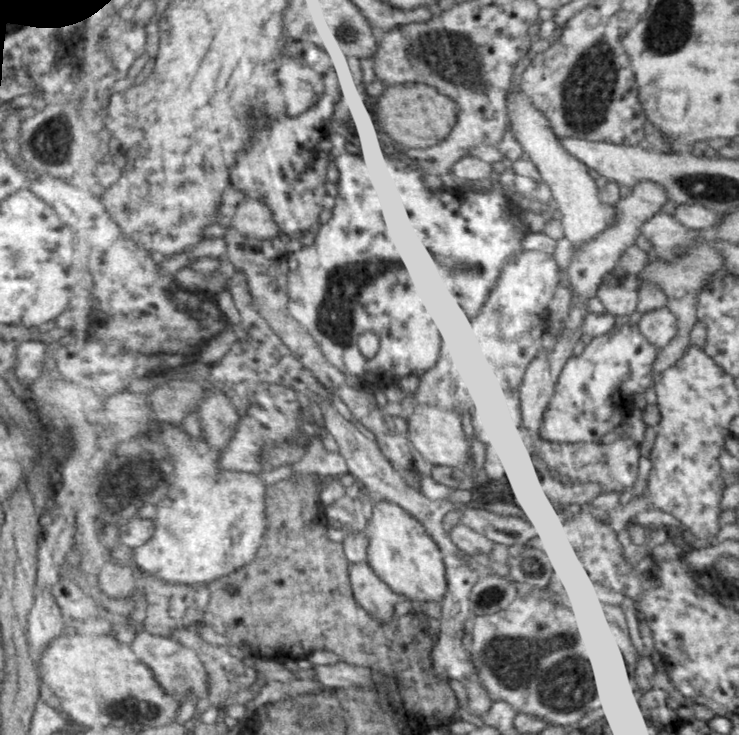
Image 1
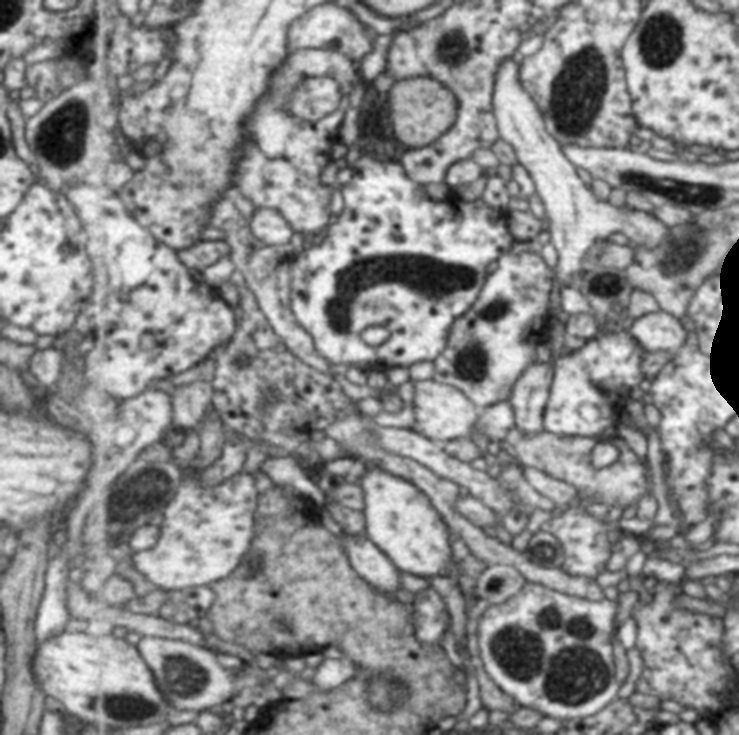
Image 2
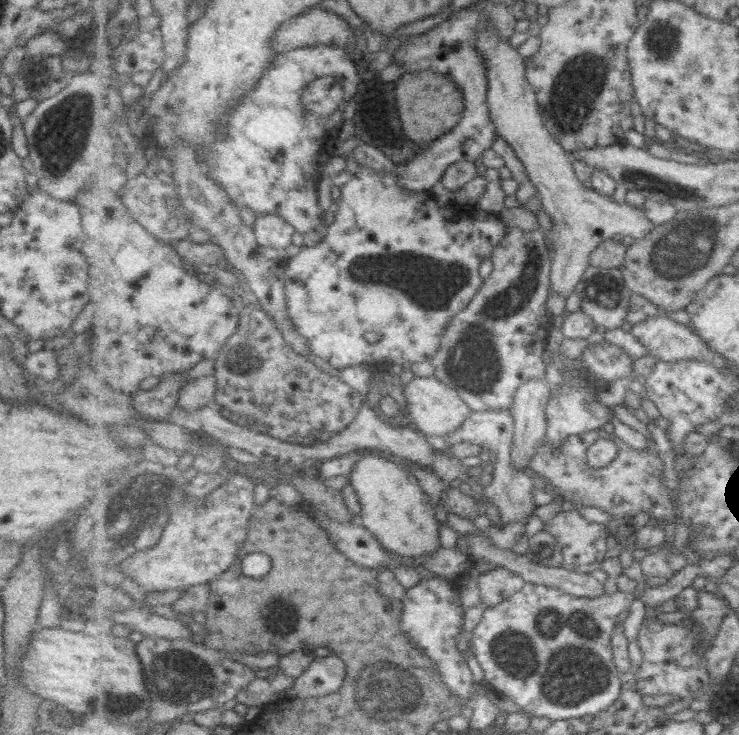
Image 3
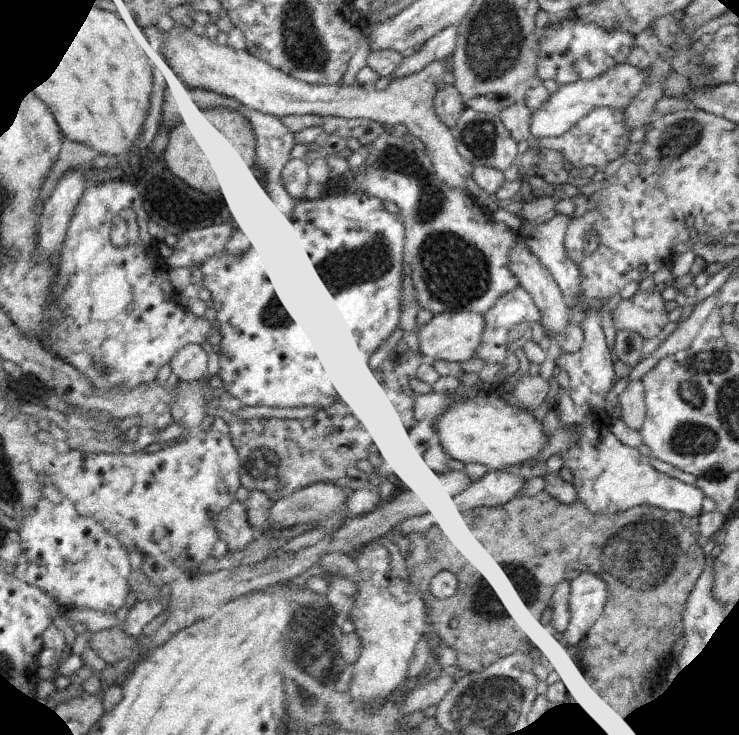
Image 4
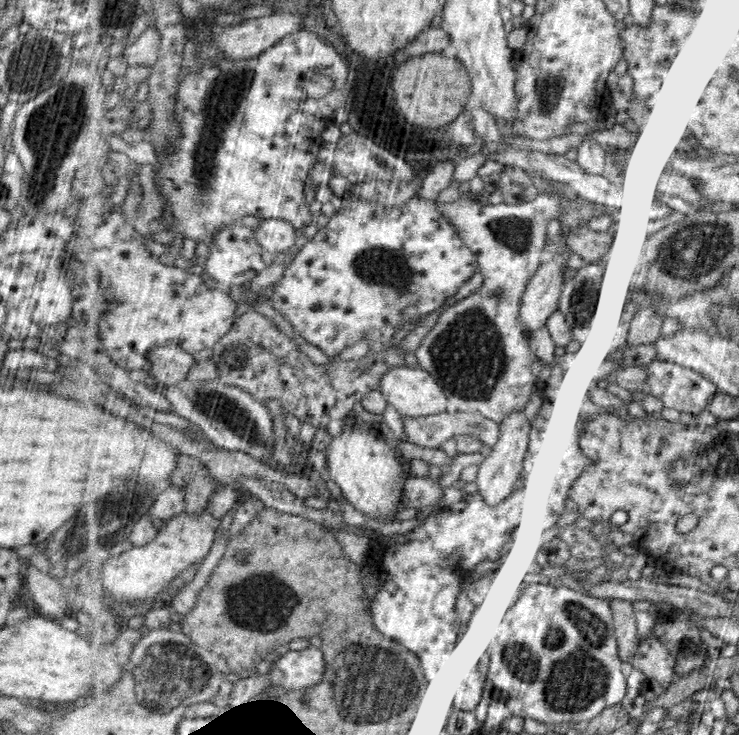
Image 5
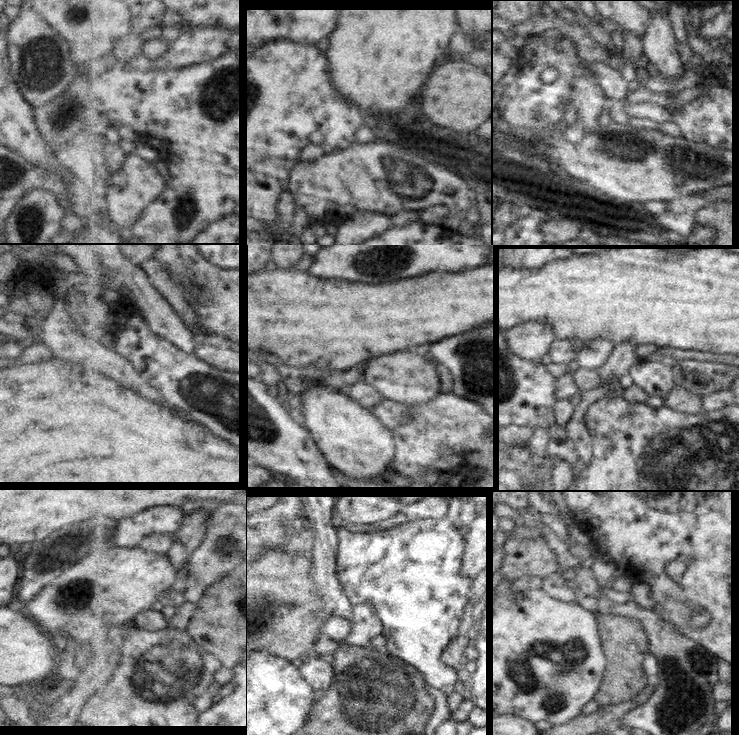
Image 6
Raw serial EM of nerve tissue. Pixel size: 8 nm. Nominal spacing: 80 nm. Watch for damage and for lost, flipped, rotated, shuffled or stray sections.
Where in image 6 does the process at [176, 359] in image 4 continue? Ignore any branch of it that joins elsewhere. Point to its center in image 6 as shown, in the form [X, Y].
[289, 251]

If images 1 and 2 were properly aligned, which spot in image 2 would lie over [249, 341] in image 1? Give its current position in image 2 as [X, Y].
[251, 339]

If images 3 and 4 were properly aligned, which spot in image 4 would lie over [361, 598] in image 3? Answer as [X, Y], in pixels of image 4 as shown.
[554, 518]

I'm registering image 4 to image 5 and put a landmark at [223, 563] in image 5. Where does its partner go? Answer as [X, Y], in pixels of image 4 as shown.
[435, 601]

